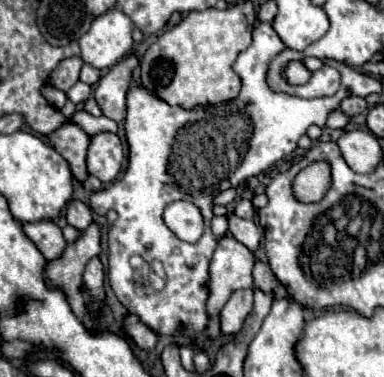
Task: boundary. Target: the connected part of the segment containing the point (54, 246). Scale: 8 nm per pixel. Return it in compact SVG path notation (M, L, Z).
M52 220L22 222L22 232L36 244L46 260L54 260L66 248L62 230Z

